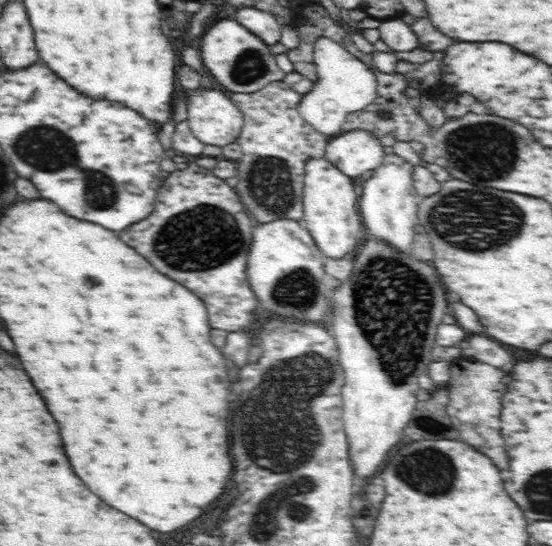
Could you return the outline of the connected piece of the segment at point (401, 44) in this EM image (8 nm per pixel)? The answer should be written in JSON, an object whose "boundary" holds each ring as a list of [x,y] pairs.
{"boundary":[[[401,17],[382,20],[378,30],[380,39],[396,53],[411,52],[418,47],[417,35]]]}

